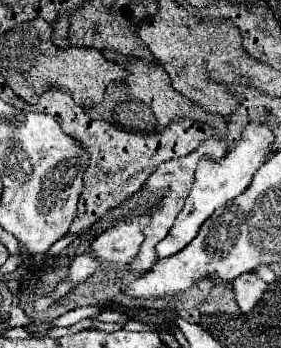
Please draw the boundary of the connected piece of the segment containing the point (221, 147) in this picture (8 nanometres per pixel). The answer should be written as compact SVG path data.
M209 137L205 143L201 143L193 153L185 155L185 157L179 157L179 159L171 159L167 163L161 163L147 179L145 183L145 189L147 191L155 191L159 195L159 209L153 213L151 217L151 223L145 227L145 241L141 245L141 251L137 255L137 259L133 259L133 265L131 269L135 271L149 271L153 267L153 263L157 261L157 251L155 251L155 245L167 237L167 233L171 231L175 219L177 219L177 213L181 211L183 207L183 201L187 199L187 193L195 181L195 169L197 169L197 161L203 157L203 155L211 155L213 159L219 159L221 155L225 155L227 147L225 147L225 141L221 139L215 139L215 137Z

